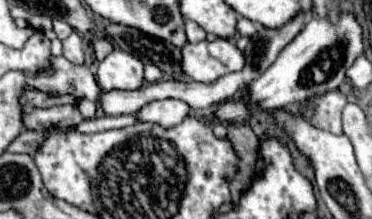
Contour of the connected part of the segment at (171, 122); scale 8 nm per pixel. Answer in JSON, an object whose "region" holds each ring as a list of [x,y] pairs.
{"region":[[[164,99],[164,101],[152,101],[146,107],[142,107],[136,113],[136,119],[138,119],[138,123],[156,123],[156,125],[160,125],[164,129],[172,129],[188,113],[190,113],[190,107],[184,101]]]}

